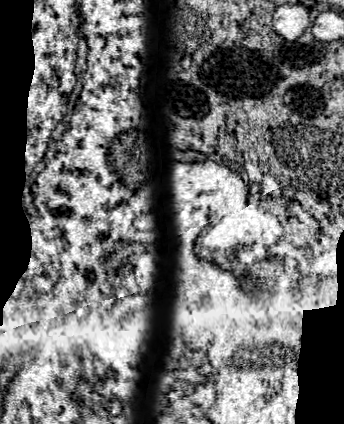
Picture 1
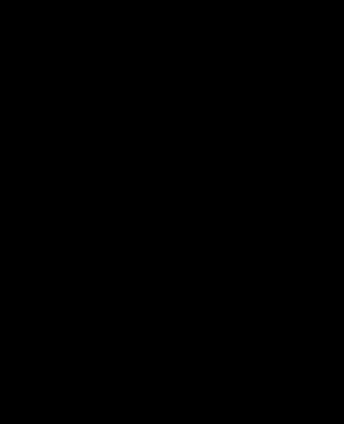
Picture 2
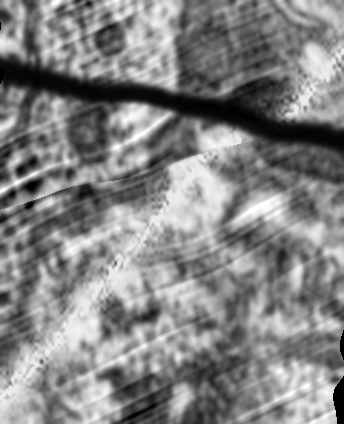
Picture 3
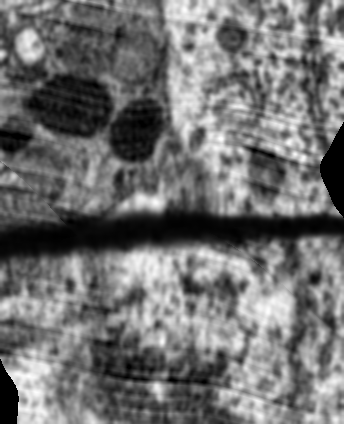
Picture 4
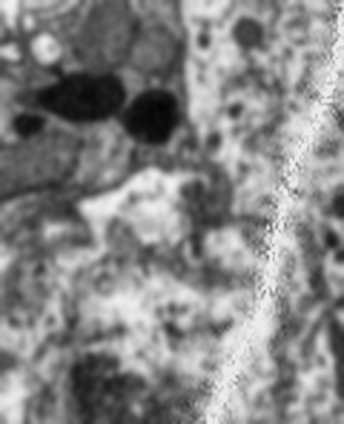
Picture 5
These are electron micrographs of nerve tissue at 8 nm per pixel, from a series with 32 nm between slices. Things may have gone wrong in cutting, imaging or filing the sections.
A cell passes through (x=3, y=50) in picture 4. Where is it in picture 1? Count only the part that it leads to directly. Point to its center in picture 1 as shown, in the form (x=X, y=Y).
(x=330, y=26)

